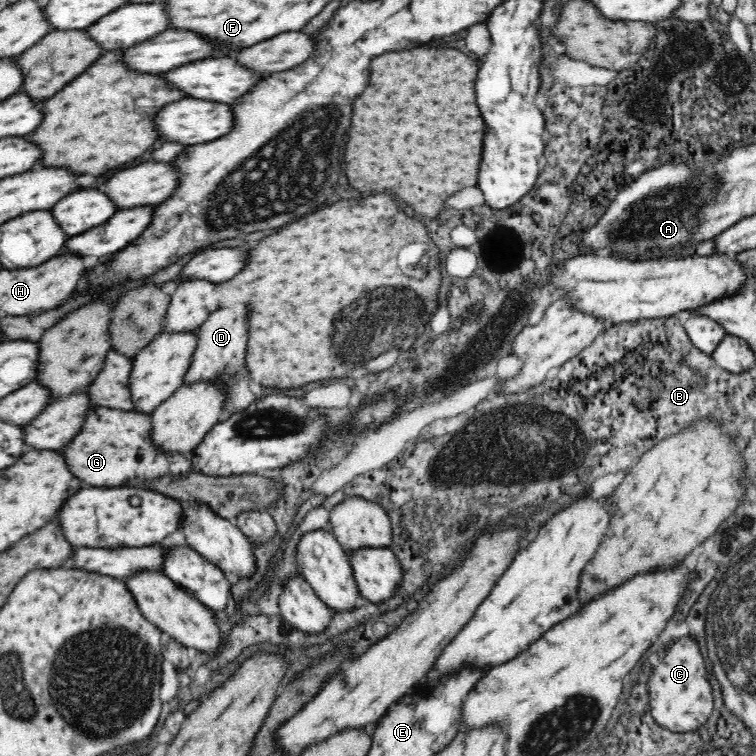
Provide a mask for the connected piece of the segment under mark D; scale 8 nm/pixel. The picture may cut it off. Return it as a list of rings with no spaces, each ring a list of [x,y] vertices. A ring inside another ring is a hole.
[[[236,304],[230,308],[214,310],[208,320],[197,328],[197,347],[194,349],[190,366],[183,378],[183,384],[192,382],[206,382],[219,378],[225,386],[227,395],[223,404],[224,417],[230,416],[240,410],[246,410],[256,398],[248,386],[248,370],[244,362],[246,354],[246,340],[248,340],[248,324],[246,324],[248,310],[244,304]]]

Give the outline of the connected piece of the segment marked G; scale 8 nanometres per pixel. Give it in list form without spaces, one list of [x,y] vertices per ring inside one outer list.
[[[92,408],[86,414],[82,432],[78,432],[78,436],[74,436],[74,440],[64,448],[66,464],[70,464],[70,472],[74,472],[74,476],[90,486],[122,486],[126,480],[130,486],[134,486],[142,484],[142,480],[152,480],[162,474],[183,477],[196,472],[192,469],[192,456],[171,452],[164,454],[160,450],[154,450],[150,444],[150,430],[150,414]]]

